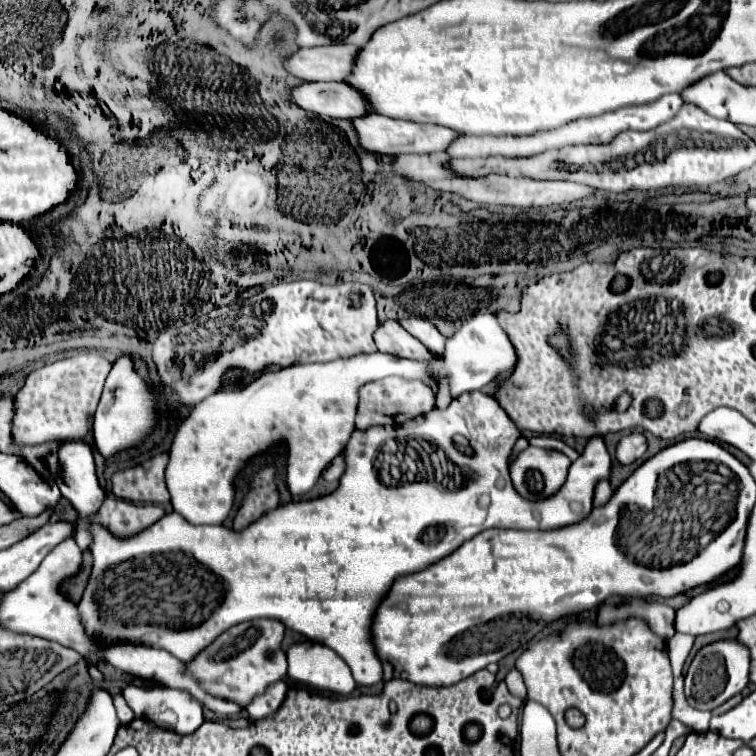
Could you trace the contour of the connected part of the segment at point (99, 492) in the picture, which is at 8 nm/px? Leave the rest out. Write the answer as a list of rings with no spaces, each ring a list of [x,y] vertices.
[[[69,441],[59,447],[59,473],[55,481],[61,495],[77,509],[79,517],[93,515],[105,499],[105,491],[97,483],[95,461],[87,443]]]

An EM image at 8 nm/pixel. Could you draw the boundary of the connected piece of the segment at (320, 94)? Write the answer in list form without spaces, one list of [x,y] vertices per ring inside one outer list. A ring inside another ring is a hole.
[[[303,83],[291,91],[291,97],[311,113],[337,119],[357,119],[371,113],[365,95],[349,83]]]

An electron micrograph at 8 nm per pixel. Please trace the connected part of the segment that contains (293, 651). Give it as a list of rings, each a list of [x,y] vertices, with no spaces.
[[[305,641],[291,645],[287,649],[287,663],[287,675],[295,681],[339,695],[349,695],[355,691],[355,681],[347,663],[321,643]]]

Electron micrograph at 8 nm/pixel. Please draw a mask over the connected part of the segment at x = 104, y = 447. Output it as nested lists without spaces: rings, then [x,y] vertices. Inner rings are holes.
[[[119,357],[107,377],[104,388],[93,417],[93,431],[95,431],[95,445],[99,453],[107,459],[121,449],[137,445],[145,439],[157,423],[157,395],[155,389],[149,389],[143,379],[133,369],[133,361],[129,357]],[[139,415],[137,419],[133,419]],[[131,433],[131,435],[129,435]],[[131,437],[131,445],[129,445]]]

